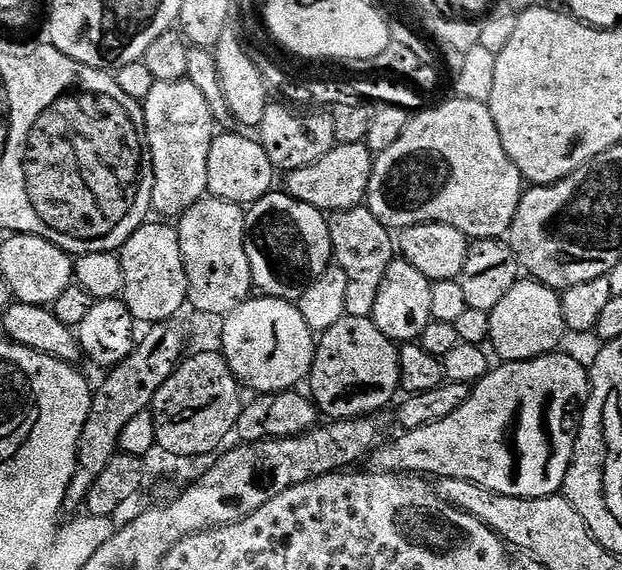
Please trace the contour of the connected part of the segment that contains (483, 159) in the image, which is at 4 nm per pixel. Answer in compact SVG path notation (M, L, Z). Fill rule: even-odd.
M450 98L447 104L442 104L439 108L430 108L427 112L420 113L419 116L415 115L408 122L404 134L400 134L400 142L395 142L394 145L388 146L388 150L379 152L374 156L374 165L372 166L364 204L365 207L372 210L372 214L376 214L376 218L380 218L380 222L385 228L391 230L401 230L417 224L447 224L448 226L456 226L456 230L469 236L471 241L497 240L509 233L512 222L516 218L516 210L522 201L523 191L522 172L514 165L512 158L508 158L508 154L504 150L504 142L500 142L500 134L496 130L496 122L492 118L489 107L480 102Z

